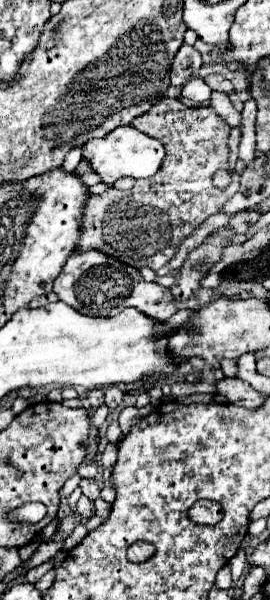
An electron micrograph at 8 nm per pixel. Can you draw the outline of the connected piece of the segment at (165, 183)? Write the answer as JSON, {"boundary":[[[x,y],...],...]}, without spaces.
{"boundary":[[[160,99],[150,111],[138,115],[132,125],[140,129],[142,133],[156,137],[164,147],[166,147],[166,157],[164,163],[158,171],[158,175],[146,183],[134,185],[128,193],[120,193],[116,189],[108,189],[104,195],[92,195],[86,203],[84,209],[84,221],[82,221],[82,235],[78,241],[78,249],[88,251],[88,249],[100,249],[116,259],[120,259],[126,265],[132,267],[150,267],[158,271],[170,259],[176,255],[178,245],[182,239],[186,239],[204,219],[210,215],[218,213],[228,199],[238,189],[238,181],[234,179],[228,189],[218,189],[212,183],[212,177],[218,169],[228,169],[228,135],[230,127],[210,109],[210,107],[196,107],[190,109],[178,99]]]}

